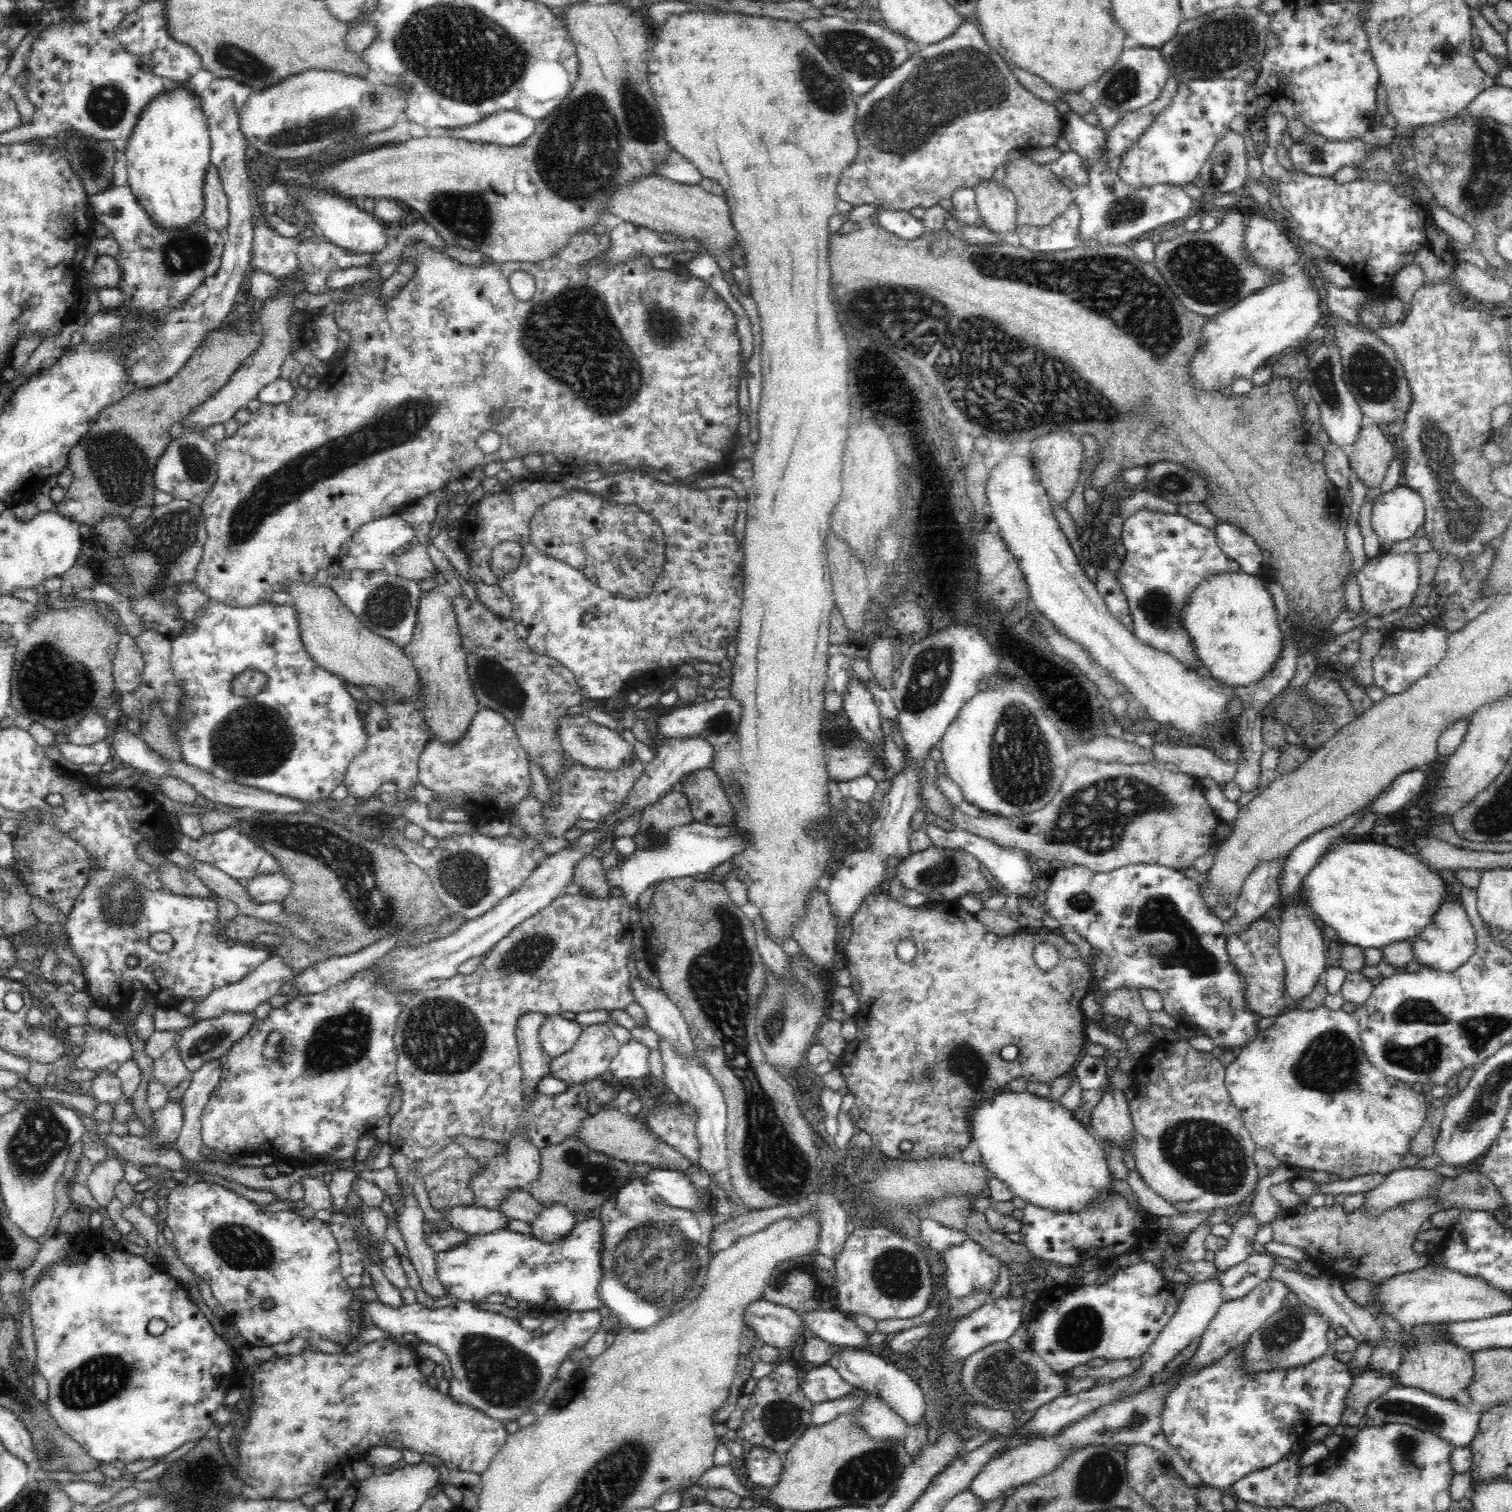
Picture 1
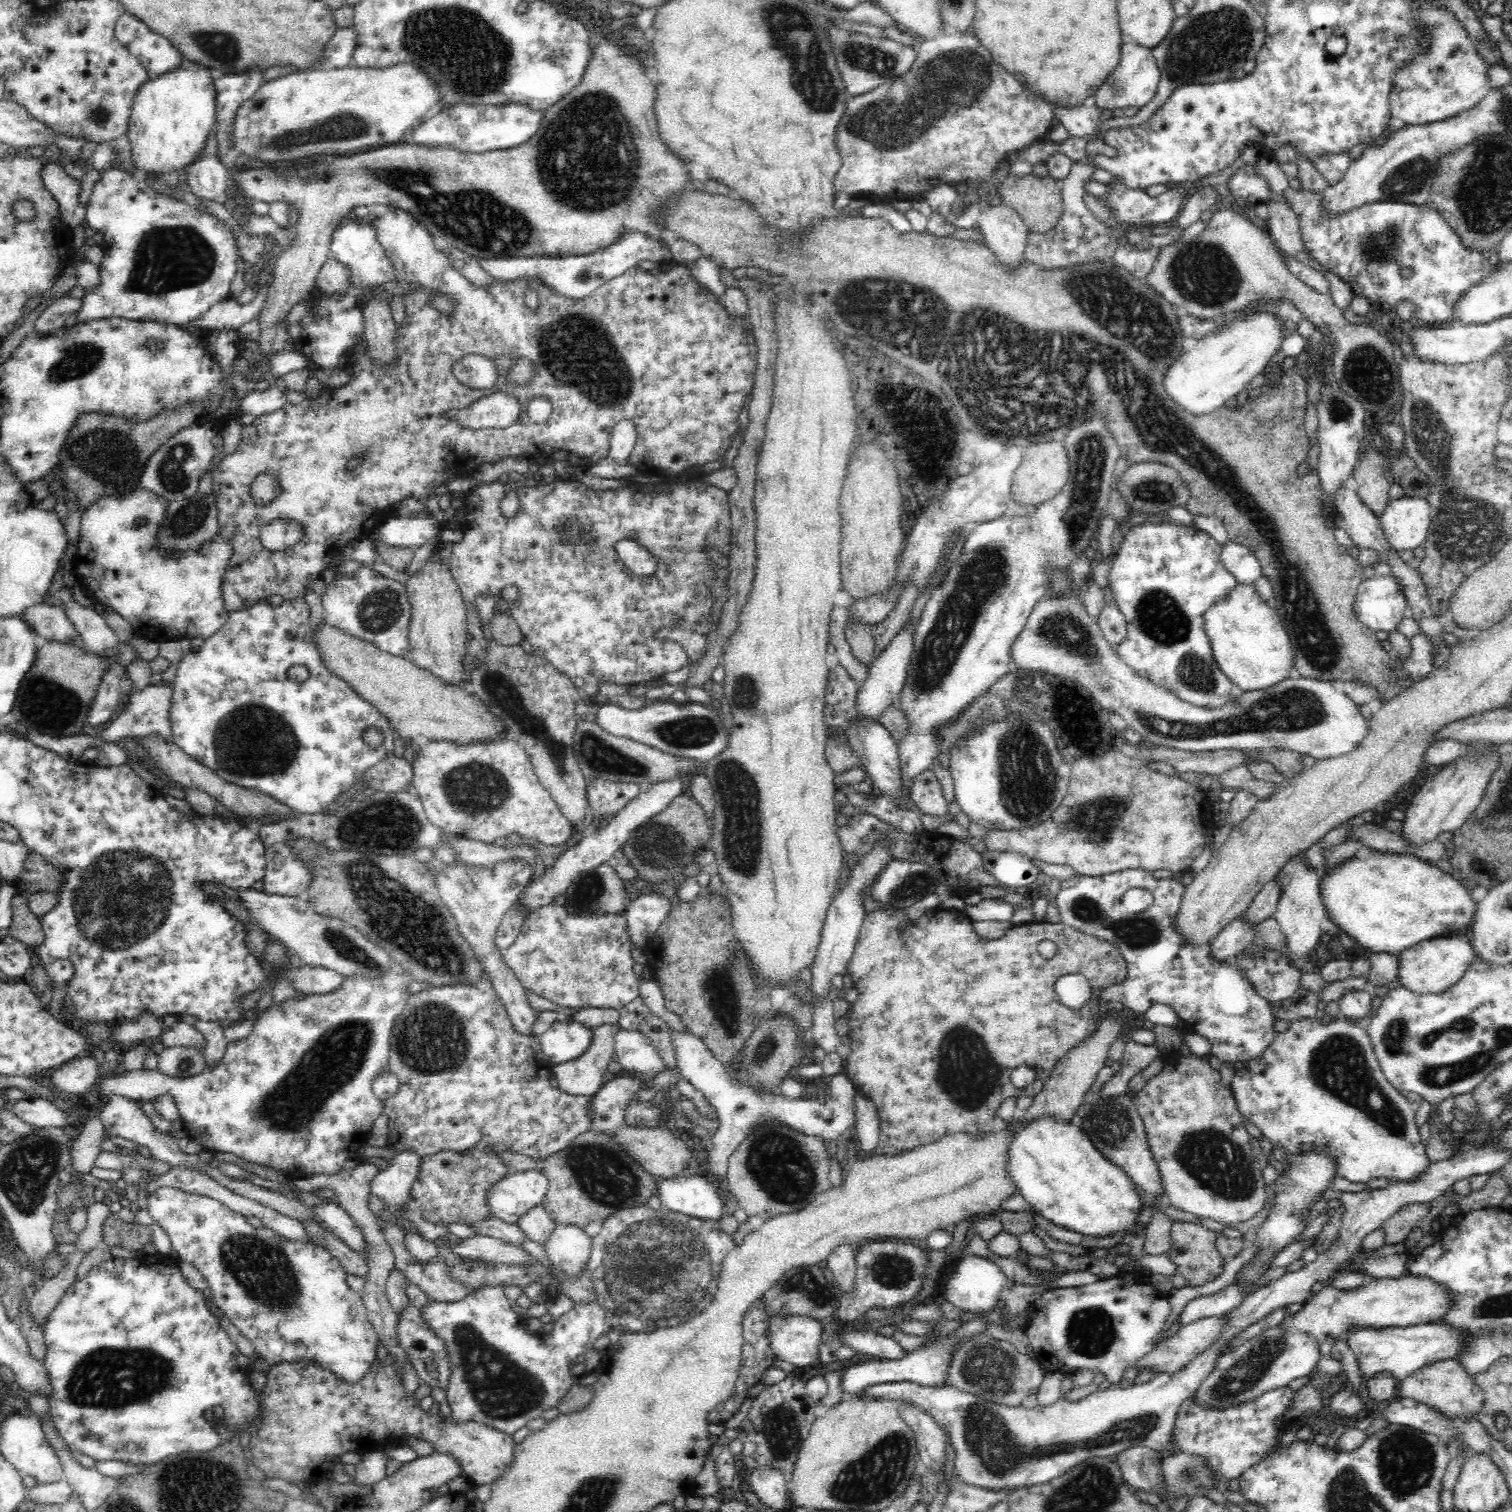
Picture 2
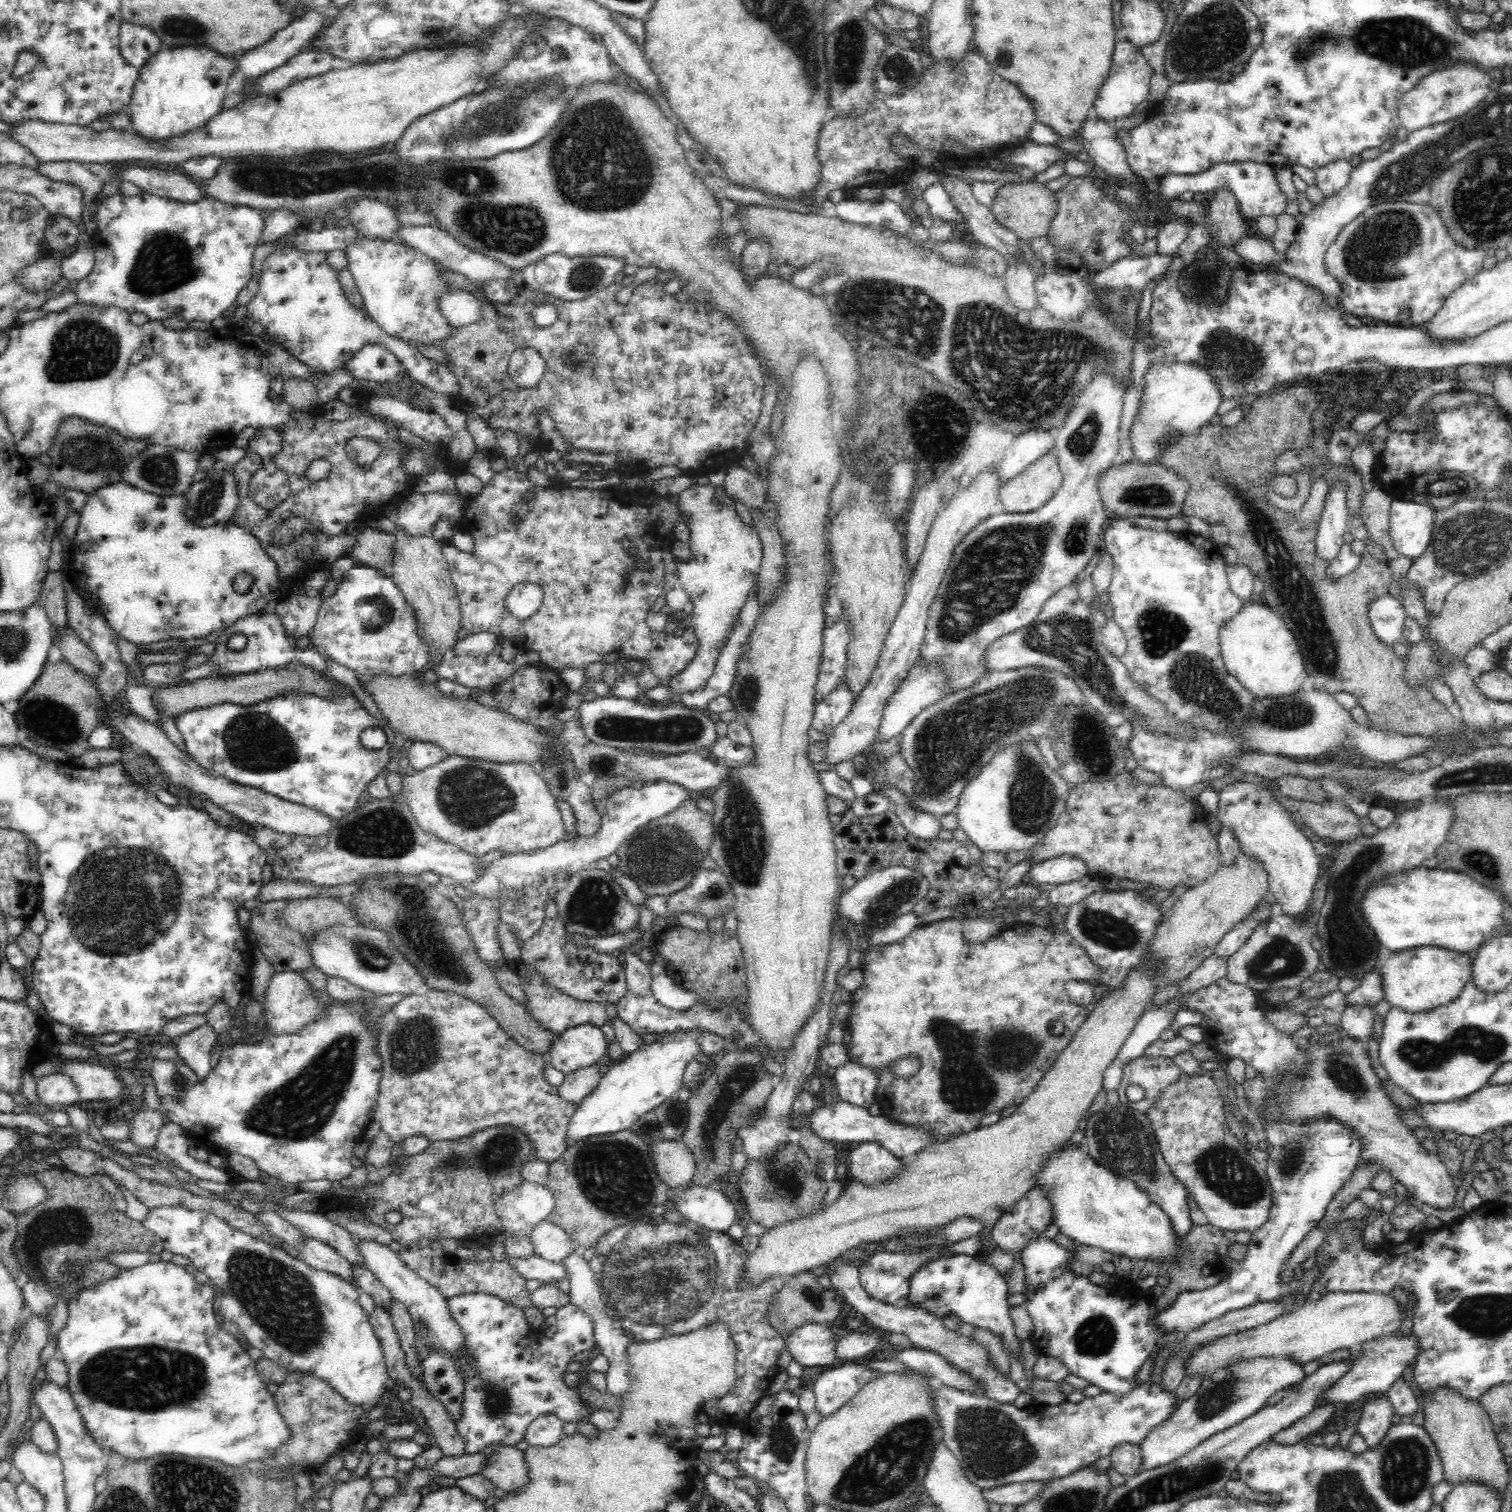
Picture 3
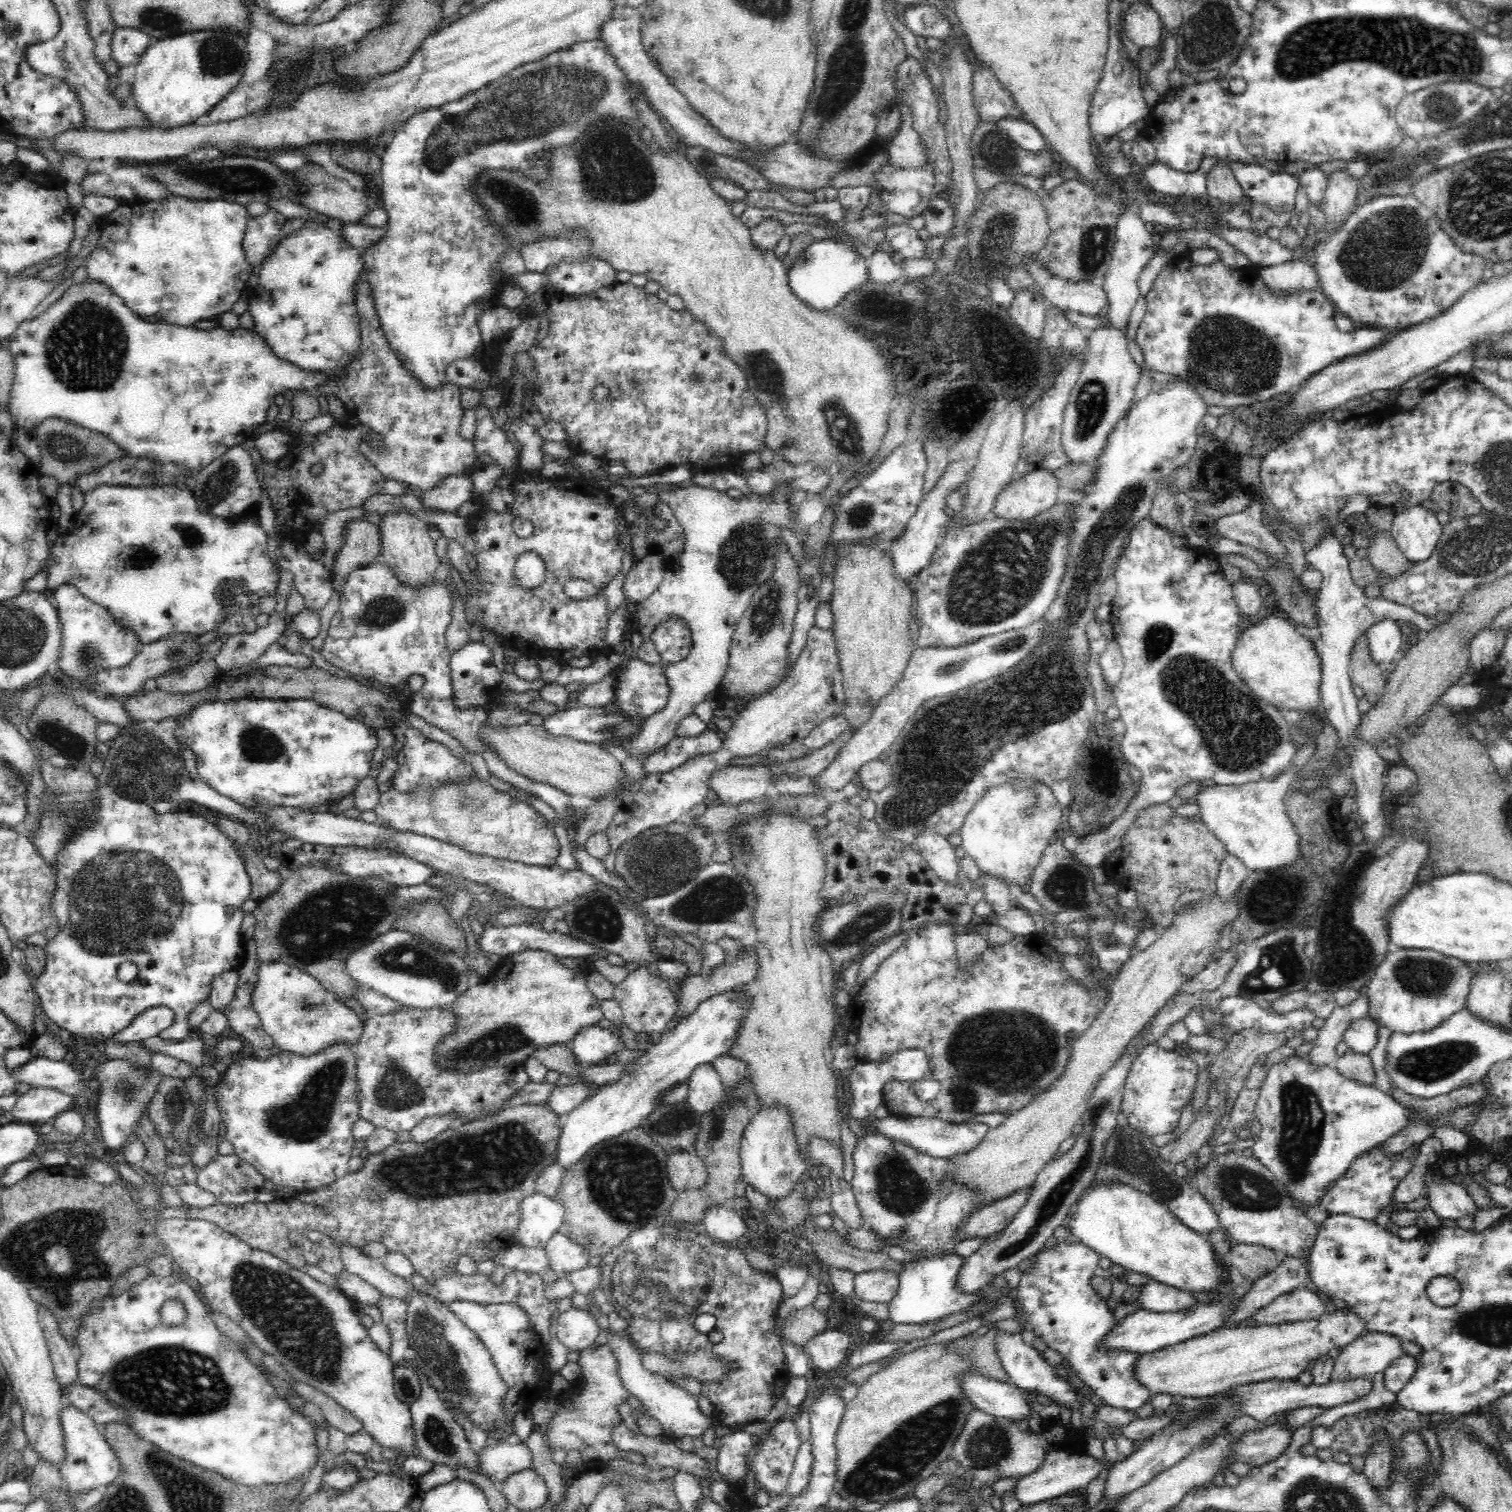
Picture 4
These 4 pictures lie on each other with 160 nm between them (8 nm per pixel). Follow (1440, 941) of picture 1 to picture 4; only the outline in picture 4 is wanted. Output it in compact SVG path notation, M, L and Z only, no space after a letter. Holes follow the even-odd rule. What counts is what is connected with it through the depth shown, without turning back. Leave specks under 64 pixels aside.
M1399 949L1388 952L1382 964L1374 971L1364 988L1364 995L1368 1001L1367 1017L1356 1019L1344 1031L1343 1041L1348 1044L1352 1052L1367 1054L1374 1049L1378 1042L1379 1028L1387 1028L1393 1032L1417 1033L1436 1028L1442 1021L1448 1020L1456 1012L1460 1012L1467 1004L1472 972L1468 972L1467 963L1442 953L1422 949Z

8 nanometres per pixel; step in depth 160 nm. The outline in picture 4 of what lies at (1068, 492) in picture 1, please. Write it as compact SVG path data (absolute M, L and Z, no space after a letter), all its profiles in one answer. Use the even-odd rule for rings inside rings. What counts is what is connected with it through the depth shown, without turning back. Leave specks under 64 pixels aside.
M1034 469L1022 476L1022 479L1011 481L998 493L992 506L991 517L1000 517L1004 520L1030 520L1052 508L1060 499L1058 481L1053 471Z

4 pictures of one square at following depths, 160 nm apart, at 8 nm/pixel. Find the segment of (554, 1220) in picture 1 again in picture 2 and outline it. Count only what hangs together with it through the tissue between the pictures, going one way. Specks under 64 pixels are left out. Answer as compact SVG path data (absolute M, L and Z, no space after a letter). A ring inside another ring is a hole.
M557 1224L545 1249L548 1258L557 1264L558 1271L562 1271L567 1277L578 1277L579 1273L588 1269L593 1242L580 1228L572 1224Z

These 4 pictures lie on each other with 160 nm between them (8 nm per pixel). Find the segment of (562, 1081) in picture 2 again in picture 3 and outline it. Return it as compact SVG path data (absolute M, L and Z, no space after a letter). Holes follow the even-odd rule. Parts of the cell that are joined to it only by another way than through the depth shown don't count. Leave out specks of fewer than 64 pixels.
M596 1065L566 1073L566 1080L558 1087L558 1095L577 1106L598 1087L600 1080Z

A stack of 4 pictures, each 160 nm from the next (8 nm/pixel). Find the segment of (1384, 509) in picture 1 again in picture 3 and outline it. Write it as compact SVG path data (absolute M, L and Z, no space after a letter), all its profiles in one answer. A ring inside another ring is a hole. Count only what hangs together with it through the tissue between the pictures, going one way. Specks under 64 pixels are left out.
M1404 498L1393 499L1389 512L1389 533L1399 556L1412 561L1430 546L1434 519L1427 505Z

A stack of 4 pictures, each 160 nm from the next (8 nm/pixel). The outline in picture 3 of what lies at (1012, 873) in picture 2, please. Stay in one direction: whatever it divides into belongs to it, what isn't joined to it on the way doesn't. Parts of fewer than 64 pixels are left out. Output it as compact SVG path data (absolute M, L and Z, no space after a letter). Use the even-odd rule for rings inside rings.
M1072 855L1056 856L1052 860L1036 862L1030 869L1030 876L1040 885L1081 881L1088 874L1090 872L1087 864Z

